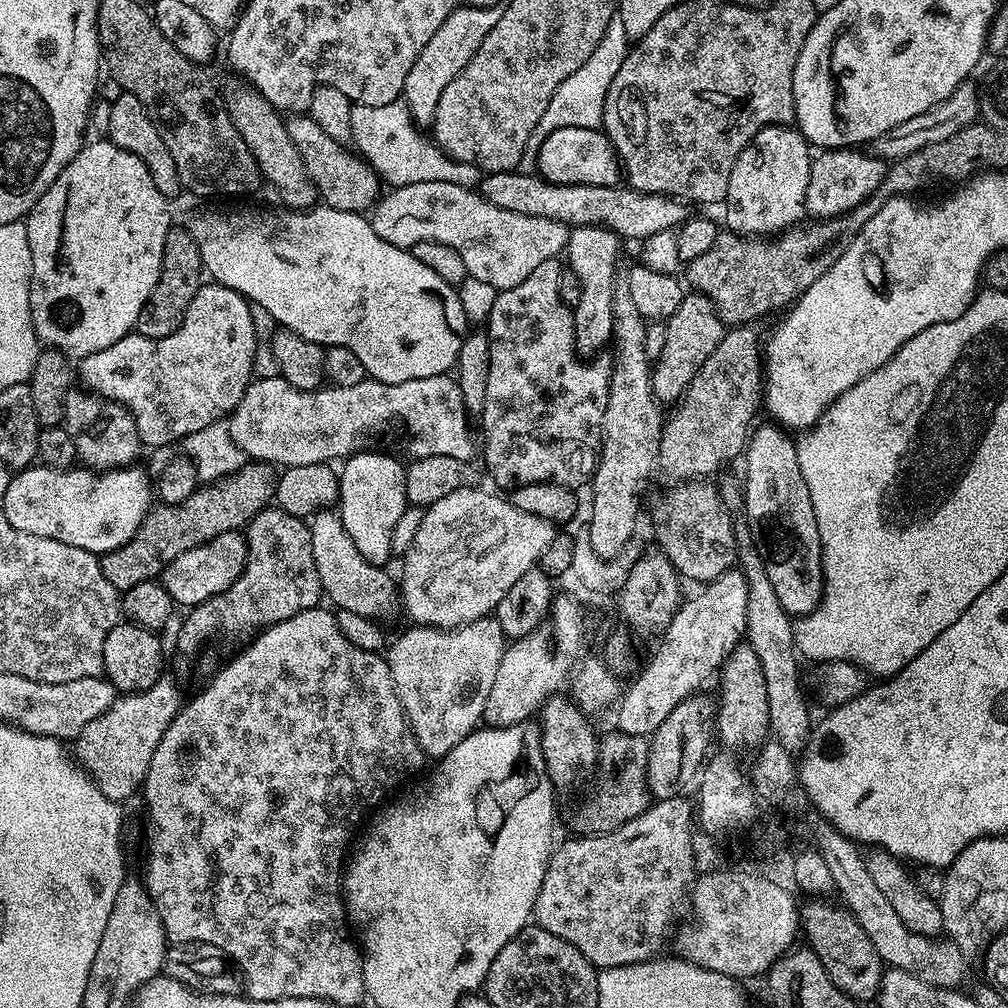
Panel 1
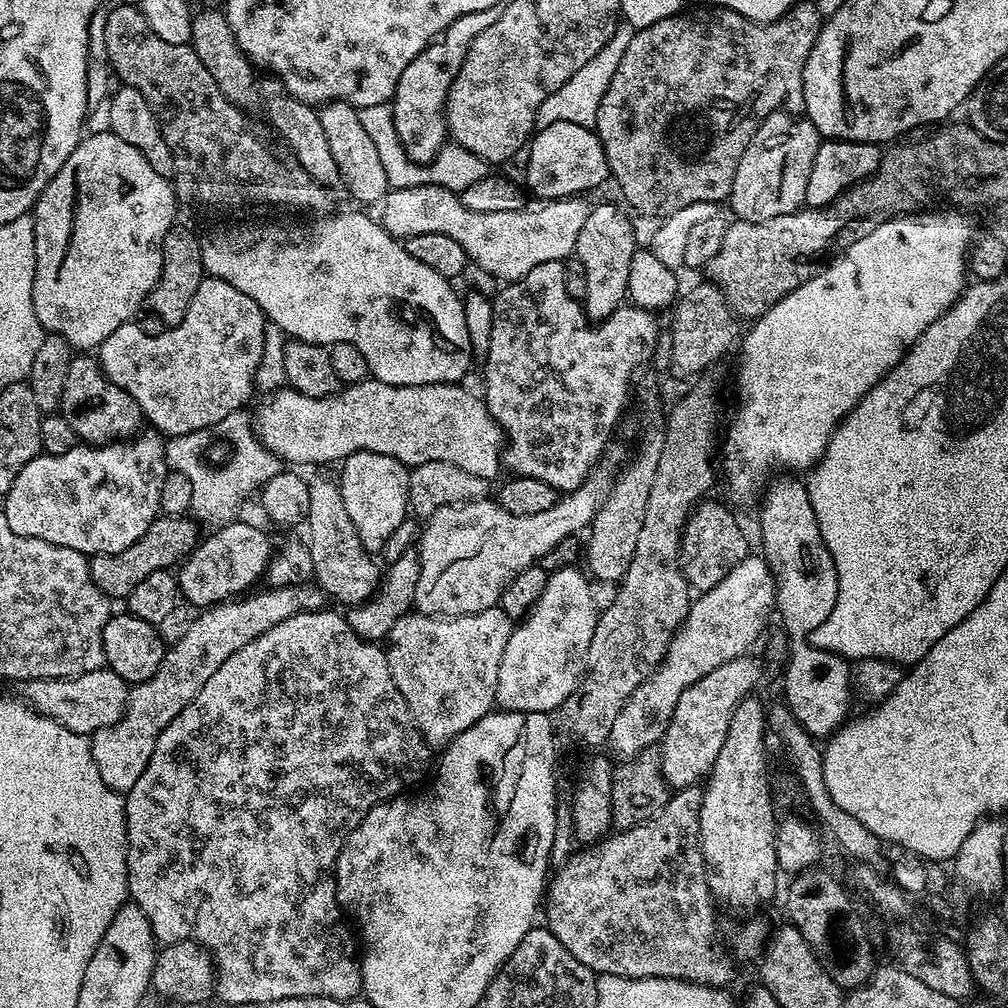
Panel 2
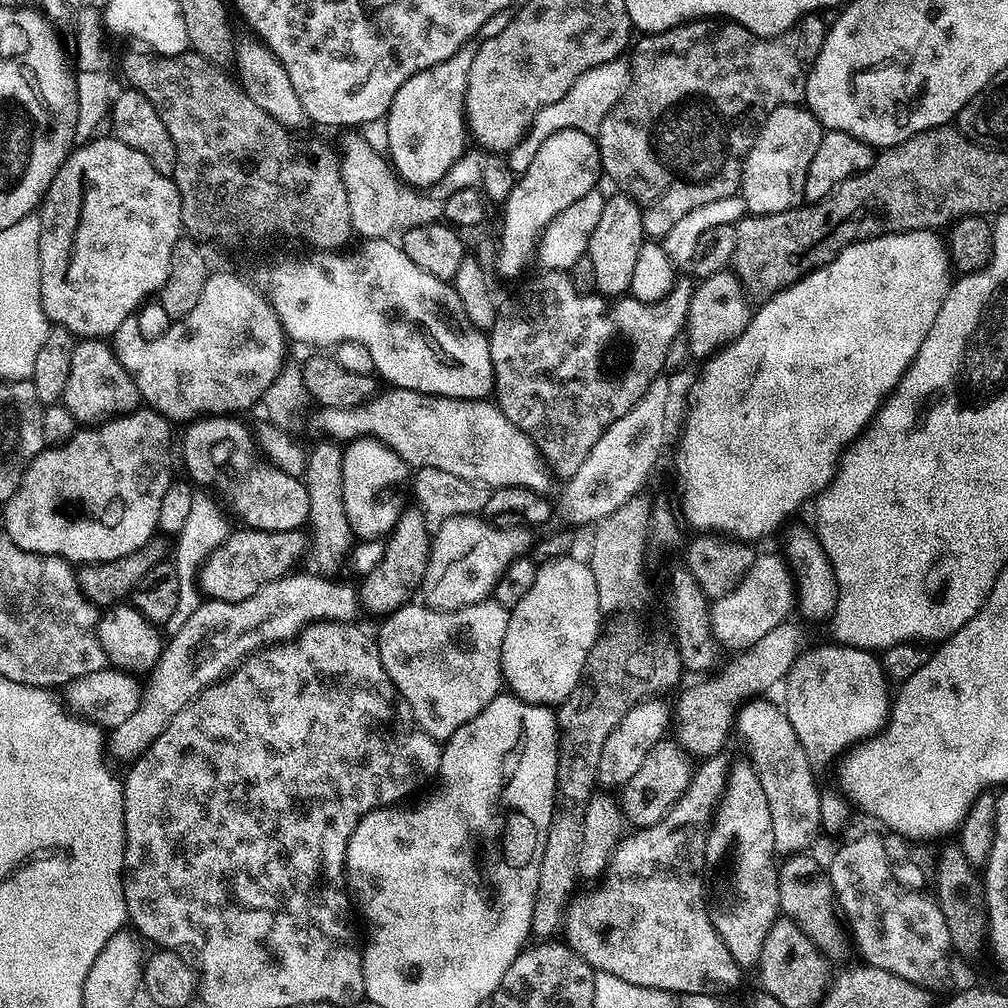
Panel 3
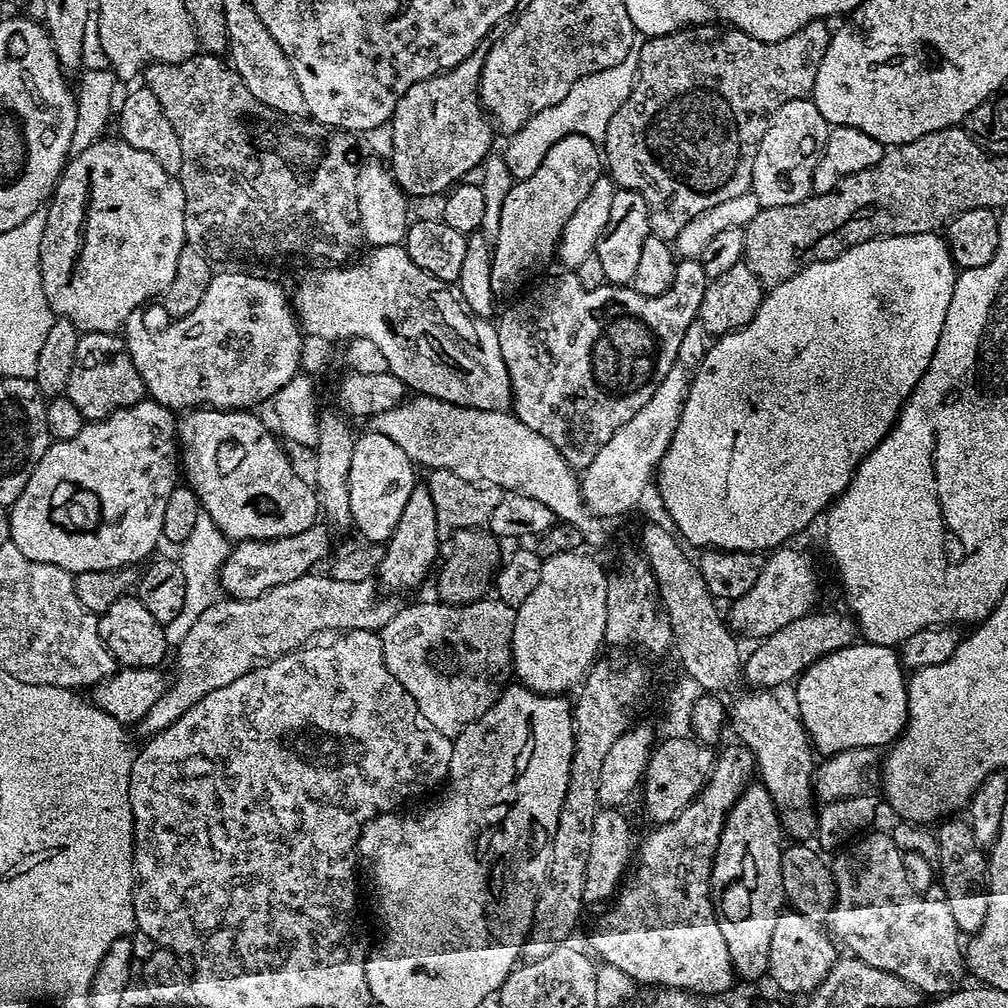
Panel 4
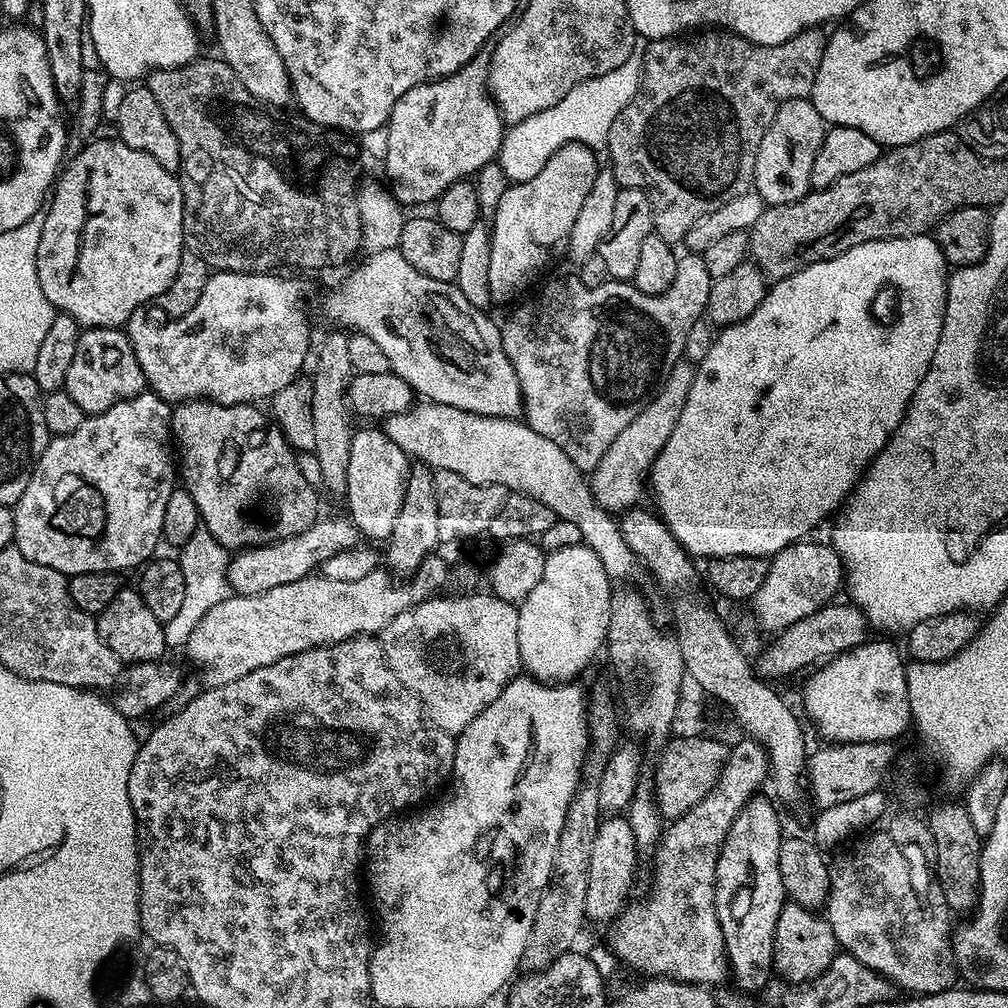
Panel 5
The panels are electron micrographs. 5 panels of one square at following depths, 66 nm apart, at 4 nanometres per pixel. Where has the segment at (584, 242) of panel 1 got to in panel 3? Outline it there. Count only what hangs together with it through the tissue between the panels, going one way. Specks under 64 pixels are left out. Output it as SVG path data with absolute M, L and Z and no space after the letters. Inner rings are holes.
M627 194L609 195L604 202L602 218L590 234L587 255L594 262L594 282L596 292L605 298L620 298L628 292L630 278L634 275L634 265L638 259L638 250L646 242L644 223L640 208Z

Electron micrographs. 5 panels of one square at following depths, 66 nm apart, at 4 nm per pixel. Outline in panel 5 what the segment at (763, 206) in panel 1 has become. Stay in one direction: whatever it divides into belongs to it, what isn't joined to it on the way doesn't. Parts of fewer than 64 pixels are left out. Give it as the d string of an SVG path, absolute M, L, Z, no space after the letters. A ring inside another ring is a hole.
M811 99L784 101L774 114L774 122L766 130L756 155L754 191L764 199L765 205L798 202L808 193L810 170L814 170L814 158L822 146L825 131L822 114L818 114Z

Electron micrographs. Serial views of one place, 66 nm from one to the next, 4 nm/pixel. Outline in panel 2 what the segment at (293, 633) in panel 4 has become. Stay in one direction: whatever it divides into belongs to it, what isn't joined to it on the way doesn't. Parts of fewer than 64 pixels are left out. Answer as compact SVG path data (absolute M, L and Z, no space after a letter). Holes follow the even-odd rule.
M311 583L286 588L269 587L267 591L203 609L197 615L200 617L177 638L176 645L165 651L162 666L158 666L154 678L131 685L130 703L124 717L112 728L99 728L90 737L94 762L106 786L121 794L130 791L142 770L146 770L146 762L150 762L150 754L154 754L162 730L166 730L176 715L199 694L202 686L210 682L214 670L218 670L230 654L242 650L246 642L266 634L270 626L278 626L278 622L286 622L286 618L299 612L323 609L326 603L324 593Z

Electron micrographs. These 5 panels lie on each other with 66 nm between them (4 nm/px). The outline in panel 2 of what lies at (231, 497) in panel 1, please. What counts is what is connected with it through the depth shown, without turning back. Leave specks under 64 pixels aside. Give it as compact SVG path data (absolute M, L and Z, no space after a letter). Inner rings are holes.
M161 515L148 527L146 534L142 534L142 538L138 538L138 542L134 542L134 546L126 546L126 550L117 552L101 552L93 555L88 562L90 574L97 586L109 598L117 598L116 596L126 598L134 590L134 586L138 586L138 582L142 582L142 578L154 574L154 570L175 569L196 547L198 543L196 529L198 529L196 520L187 515Z

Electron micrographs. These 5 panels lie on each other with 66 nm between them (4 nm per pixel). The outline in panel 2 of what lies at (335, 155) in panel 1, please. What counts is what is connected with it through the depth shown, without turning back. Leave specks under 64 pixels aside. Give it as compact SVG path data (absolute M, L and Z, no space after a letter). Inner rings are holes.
M279 78L267 79L259 81L260 95L266 108L268 104L268 116L272 119L277 134L284 136L289 150L296 155L295 163L302 170L306 170L306 174L310 174L310 178L318 184L333 186L332 184L341 183L340 167L334 154L330 152L330 142L326 142L326 134L320 125L319 111L313 105L290 96Z

